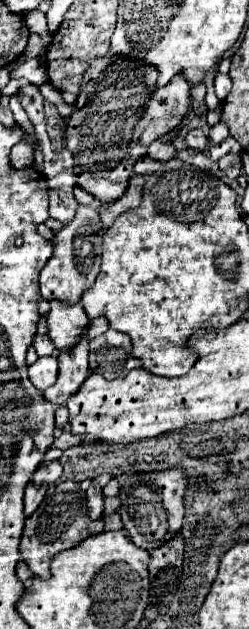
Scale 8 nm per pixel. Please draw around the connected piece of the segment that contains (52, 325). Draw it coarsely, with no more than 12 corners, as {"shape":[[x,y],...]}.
{"shape":[[48,302],[48,334],[68,350],[86,330],[80,304]]}

